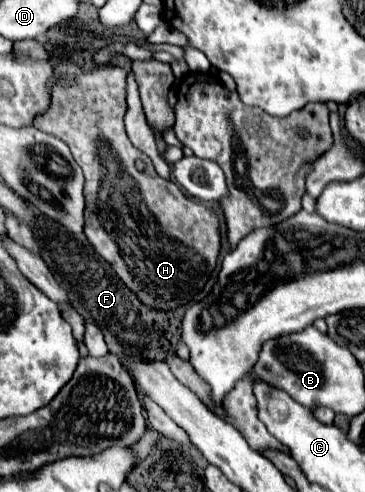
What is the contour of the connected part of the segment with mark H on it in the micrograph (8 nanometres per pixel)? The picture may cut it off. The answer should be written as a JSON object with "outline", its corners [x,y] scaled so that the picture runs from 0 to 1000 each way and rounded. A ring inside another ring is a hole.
{"outline":[[[189,122],[151,130],[156,154],[200,154],[205,171],[162,167],[140,183],[140,220],[123,236],[96,244],[96,260],[173,285],[233,354],[233,463],[244,492],[277,524],[288,524],[315,557],[392,610],[392,618],[430,630],[474,630],[512,618],[545,585],[556,589],[578,553],[595,541],[605,508],[605,455],[595,435],[562,415],[518,402],[468,366],[447,366],[430,350],[419,354],[414,325],[375,305],[342,272],[337,236],[348,228],[342,207],[342,154],[348,146],[326,134],[271,130],[227,138]],[[370,325],[397,329],[397,350],[370,341]]]}

